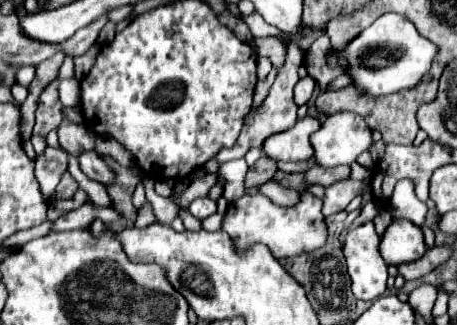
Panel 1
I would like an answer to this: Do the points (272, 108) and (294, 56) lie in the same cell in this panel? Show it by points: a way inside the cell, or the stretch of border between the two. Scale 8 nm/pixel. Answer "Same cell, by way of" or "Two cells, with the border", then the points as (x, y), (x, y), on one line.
Same cell, by way of (278, 82)

